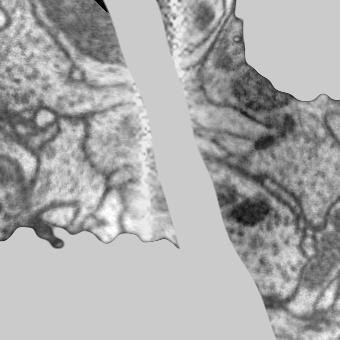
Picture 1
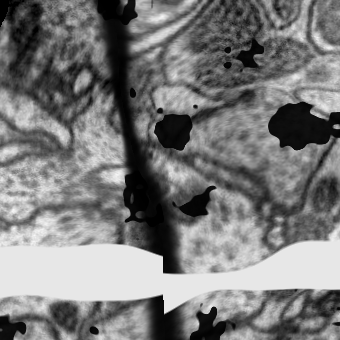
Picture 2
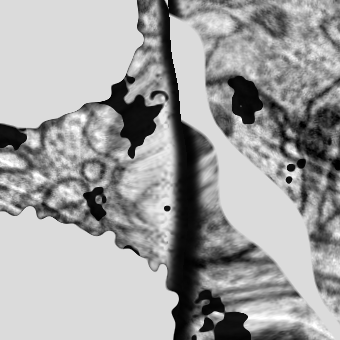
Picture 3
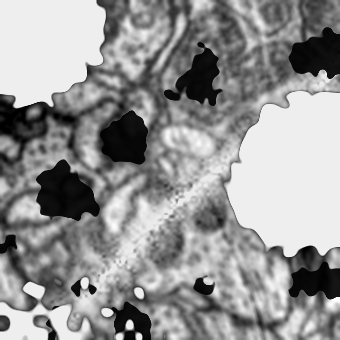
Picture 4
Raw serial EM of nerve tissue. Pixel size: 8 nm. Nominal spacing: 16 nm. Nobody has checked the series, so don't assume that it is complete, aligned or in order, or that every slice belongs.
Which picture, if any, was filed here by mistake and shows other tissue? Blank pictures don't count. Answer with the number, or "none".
none

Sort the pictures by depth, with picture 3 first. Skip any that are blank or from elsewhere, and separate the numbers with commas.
3, 4, 2, 1

